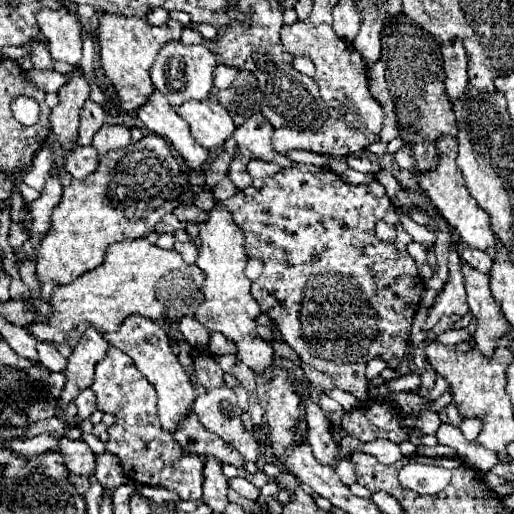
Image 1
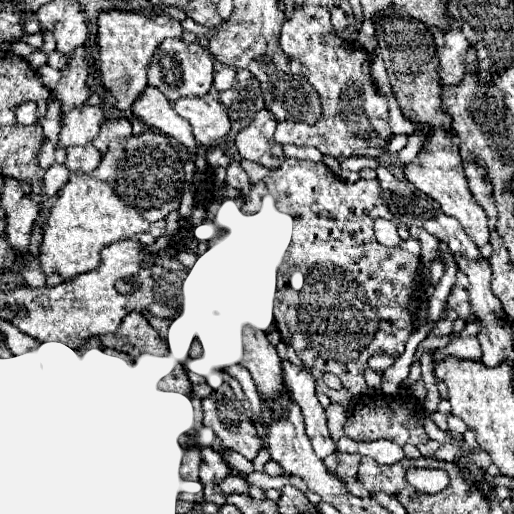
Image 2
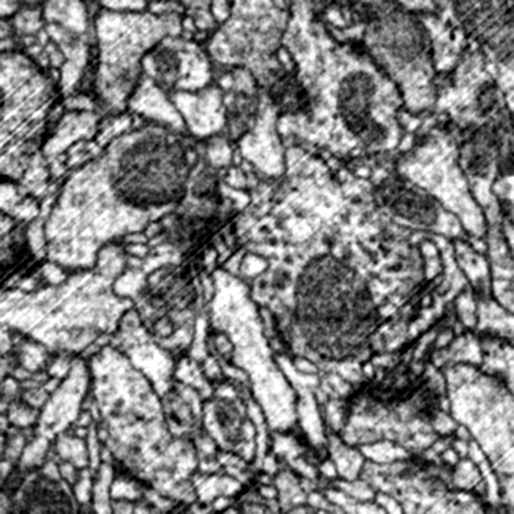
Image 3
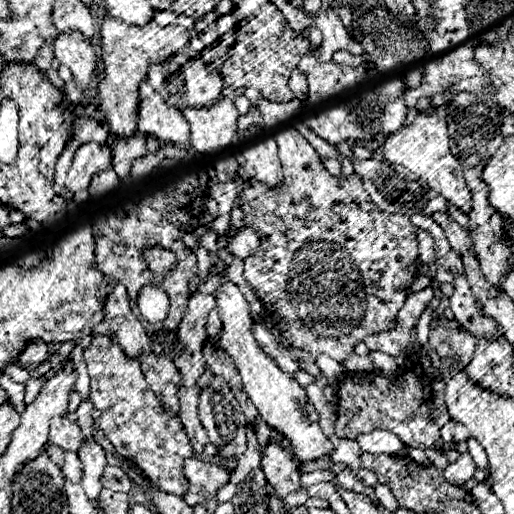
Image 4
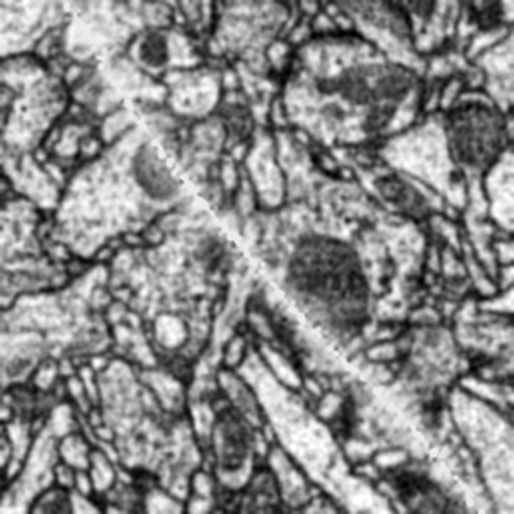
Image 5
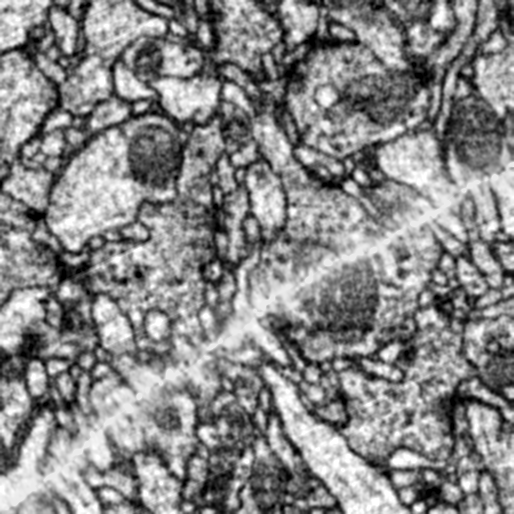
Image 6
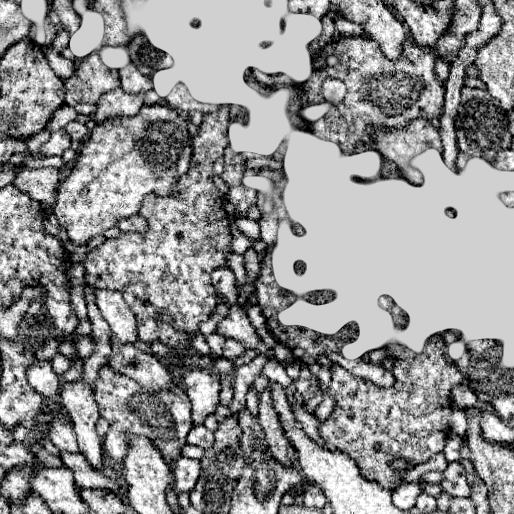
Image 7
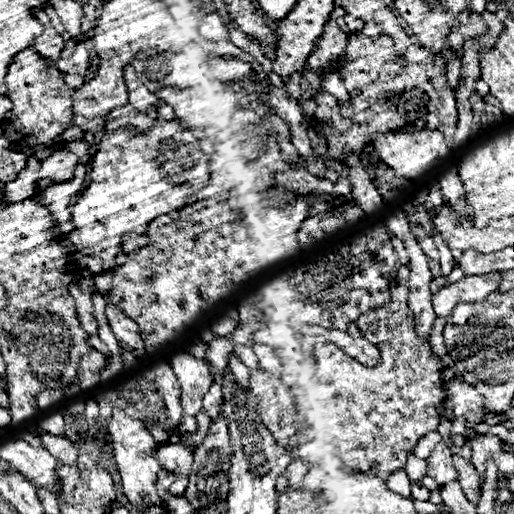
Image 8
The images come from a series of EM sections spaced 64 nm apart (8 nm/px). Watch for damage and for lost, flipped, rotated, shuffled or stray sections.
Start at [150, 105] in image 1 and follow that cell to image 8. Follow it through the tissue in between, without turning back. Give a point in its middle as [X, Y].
[140, 97]

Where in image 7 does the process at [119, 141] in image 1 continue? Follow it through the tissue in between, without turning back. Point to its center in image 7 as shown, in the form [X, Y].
[119, 103]

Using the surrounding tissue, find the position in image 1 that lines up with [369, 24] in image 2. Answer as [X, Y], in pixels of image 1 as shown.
[369, 24]

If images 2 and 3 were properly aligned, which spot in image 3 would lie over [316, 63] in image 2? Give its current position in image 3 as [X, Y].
[316, 63]

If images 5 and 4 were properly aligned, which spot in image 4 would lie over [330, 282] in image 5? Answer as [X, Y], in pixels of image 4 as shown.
[328, 275]

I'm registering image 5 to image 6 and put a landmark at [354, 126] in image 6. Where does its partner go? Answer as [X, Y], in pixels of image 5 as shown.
[356, 116]

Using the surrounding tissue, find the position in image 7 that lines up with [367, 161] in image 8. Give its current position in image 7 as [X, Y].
[355, 145]

